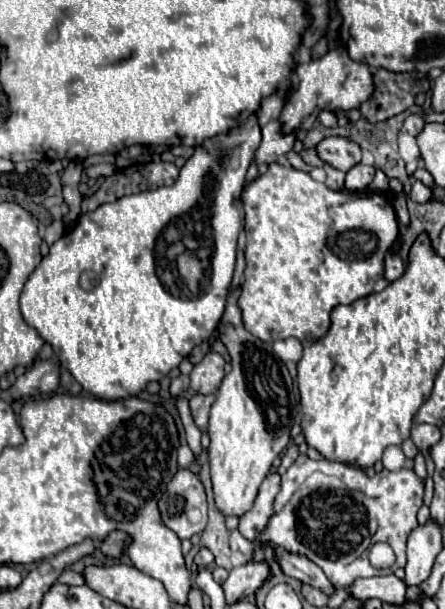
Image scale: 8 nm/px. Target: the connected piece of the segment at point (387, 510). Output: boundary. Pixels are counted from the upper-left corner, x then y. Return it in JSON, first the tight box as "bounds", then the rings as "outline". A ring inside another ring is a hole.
{"bounds":[253,455,423,589],"outline":[[[299,455],[299,459],[283,473],[281,477],[281,489],[275,497],[273,515],[267,523],[267,527],[253,539],[253,561],[265,561],[267,565],[277,561],[275,551],[285,549],[289,553],[301,553],[303,557],[309,557],[315,565],[319,565],[327,579],[333,583],[335,589],[347,589],[357,579],[375,577],[375,575],[389,575],[397,567],[405,565],[405,549],[407,539],[413,529],[417,529],[417,511],[423,505],[423,483],[415,475],[413,469],[401,469],[401,471],[383,471],[375,475],[375,479],[369,479],[365,473],[357,473],[357,469],[347,467],[343,463],[329,463],[325,459],[313,461],[307,455]],[[379,529],[379,541],[385,541],[395,551],[395,563],[389,569],[375,569],[369,563],[369,547],[371,539]]]}

